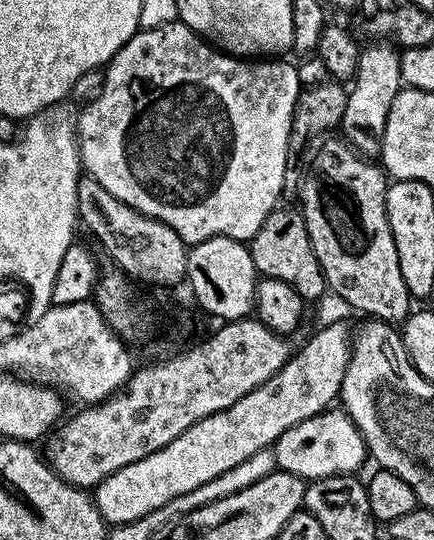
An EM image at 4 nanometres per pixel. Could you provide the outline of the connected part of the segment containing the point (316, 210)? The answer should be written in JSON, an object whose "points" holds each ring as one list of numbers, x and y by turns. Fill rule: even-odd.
{"points":[[323,140,321,144,317,146,319,149,315,151,314,158,310,161,310,170,304,173,304,176,301,178,300,194,302,193,302,205,300,204,300,212,304,223,308,227,308,239,312,239,312,251,316,251,316,259,324,271,327,290,329,290,331,294,335,293,340,300,347,301,352,308,359,309,360,312,366,313,362,315,365,315,367,318,381,319,385,321,387,325,393,325,395,327,401,326,412,312,412,306,410,306,410,304,412,304,412,298,408,287,404,283,404,275,400,275,400,255,396,255,396,239,392,239,392,227,388,223,388,215,386,214,387,174,383,172,373,160,367,159,359,152,355,152,345,140,325,141,326,140]]}

